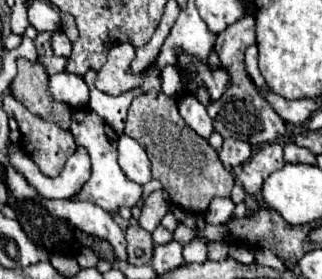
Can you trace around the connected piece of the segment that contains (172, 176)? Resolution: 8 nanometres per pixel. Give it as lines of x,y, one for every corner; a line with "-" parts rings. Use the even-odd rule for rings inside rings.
121,43
109,50
109,58
97,74
97,88
105,94
119,96
133,88
143,88
145,94
137,96
125,120
125,134
135,138
145,152
149,154
153,178
157,178
167,190
173,204
181,206
189,214
205,212
211,198
229,196
235,184
233,176
223,168
217,152
209,146
205,138
201,138
195,130
191,130
185,120
177,112
177,100
161,92
161,72
153,70
153,66
145,68
141,74
133,74
130,70
132,62
132,45

